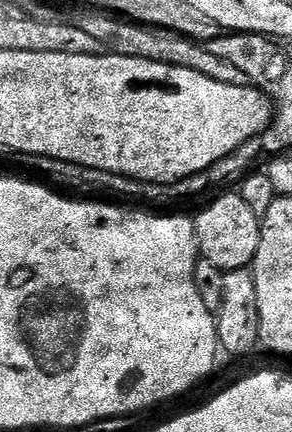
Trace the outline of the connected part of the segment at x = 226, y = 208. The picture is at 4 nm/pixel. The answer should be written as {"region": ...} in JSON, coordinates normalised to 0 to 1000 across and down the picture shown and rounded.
{"region":[[[815,444],[743,458],[726,475],[664,495],[661,509],[668,563],[682,569],[682,595],[692,602],[729,609],[729,618],[760,623],[767,632],[849,620],[873,602],[880,572],[894,563],[894,507]]]}

